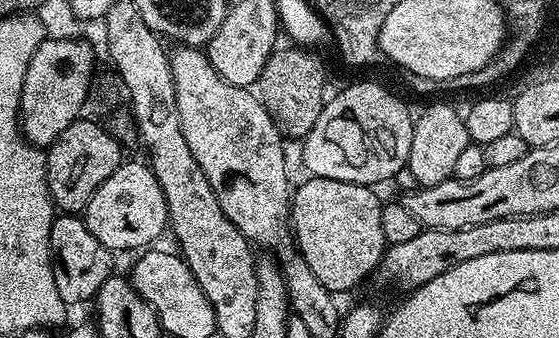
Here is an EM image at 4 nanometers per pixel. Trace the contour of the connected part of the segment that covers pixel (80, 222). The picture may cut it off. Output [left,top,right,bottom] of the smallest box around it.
[49,214,113,306]

